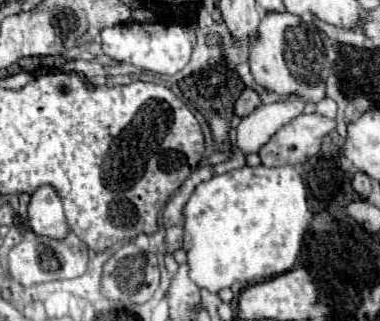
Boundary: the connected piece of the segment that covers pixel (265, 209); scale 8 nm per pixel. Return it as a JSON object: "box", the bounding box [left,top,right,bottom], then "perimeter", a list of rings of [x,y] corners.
{"box":[183,166,313,294],"perimeter":[[[243,166],[215,176],[195,188],[183,214],[189,276],[213,294],[233,282],[253,284],[291,270],[313,216],[295,166]]]}

